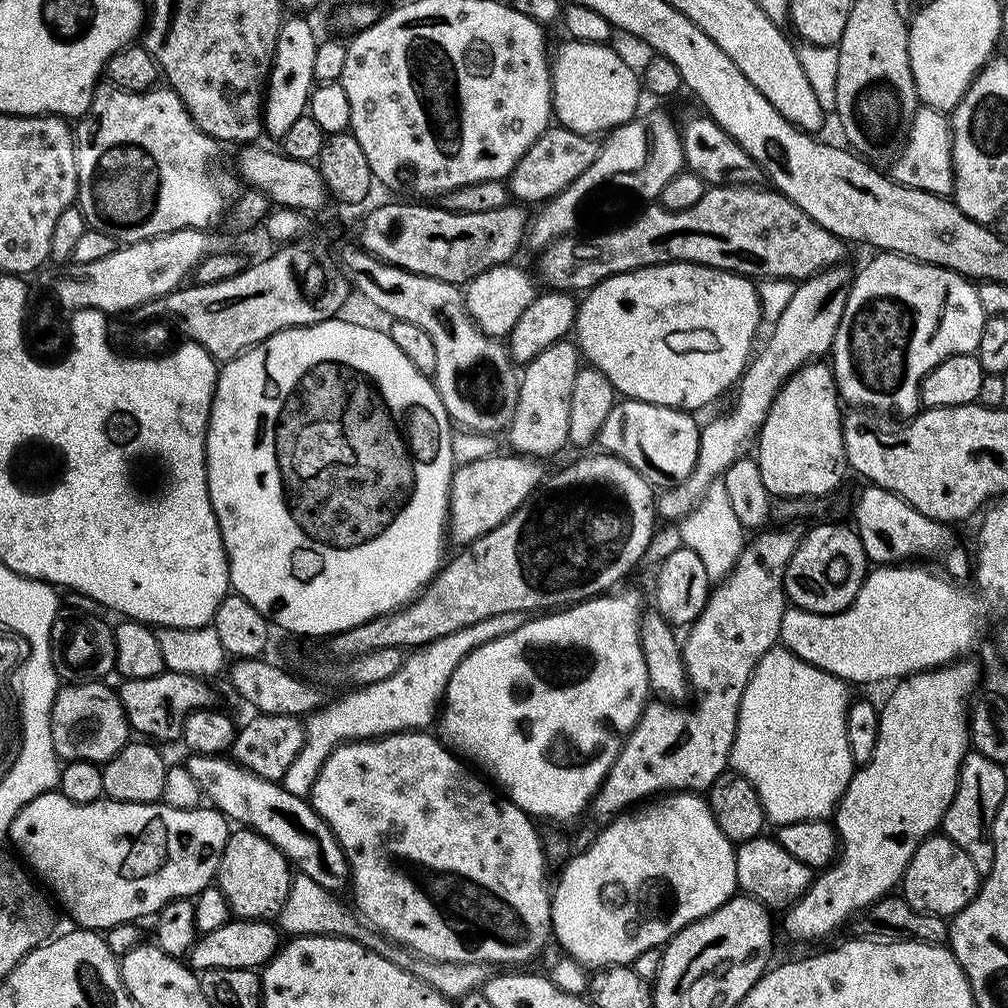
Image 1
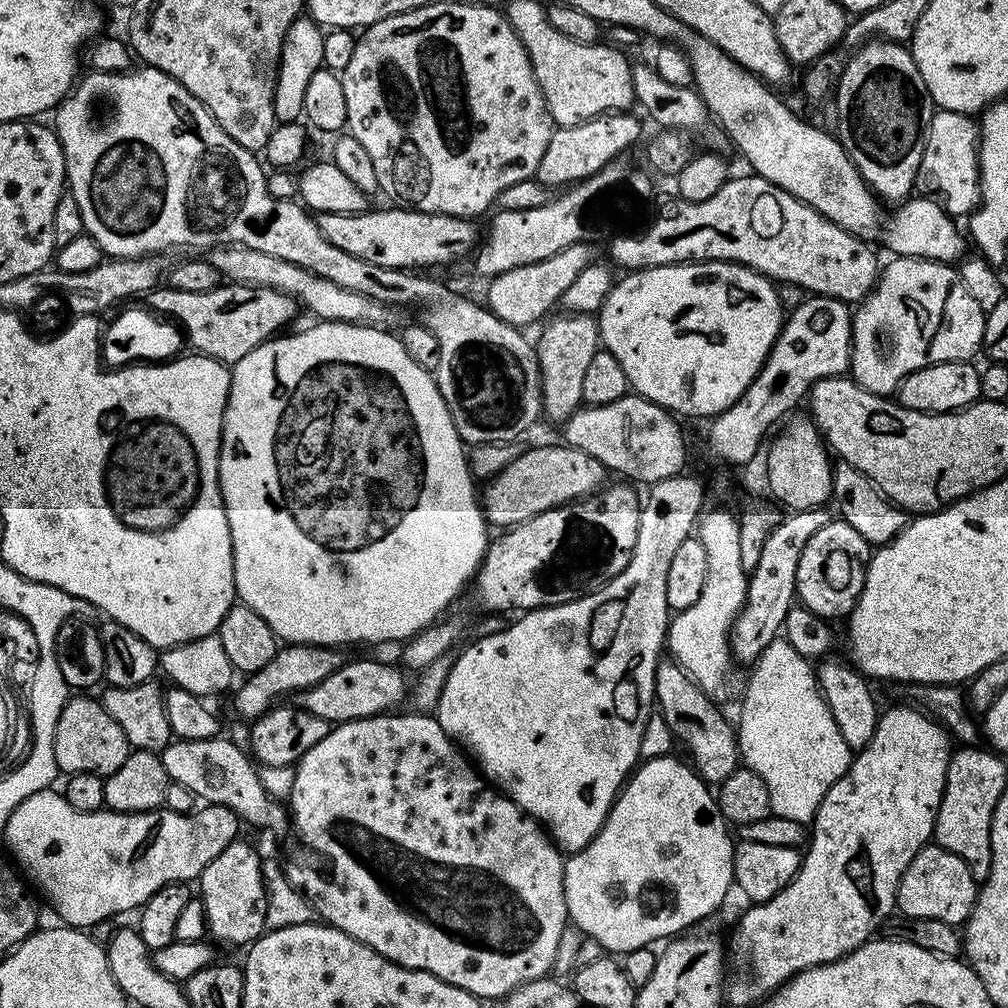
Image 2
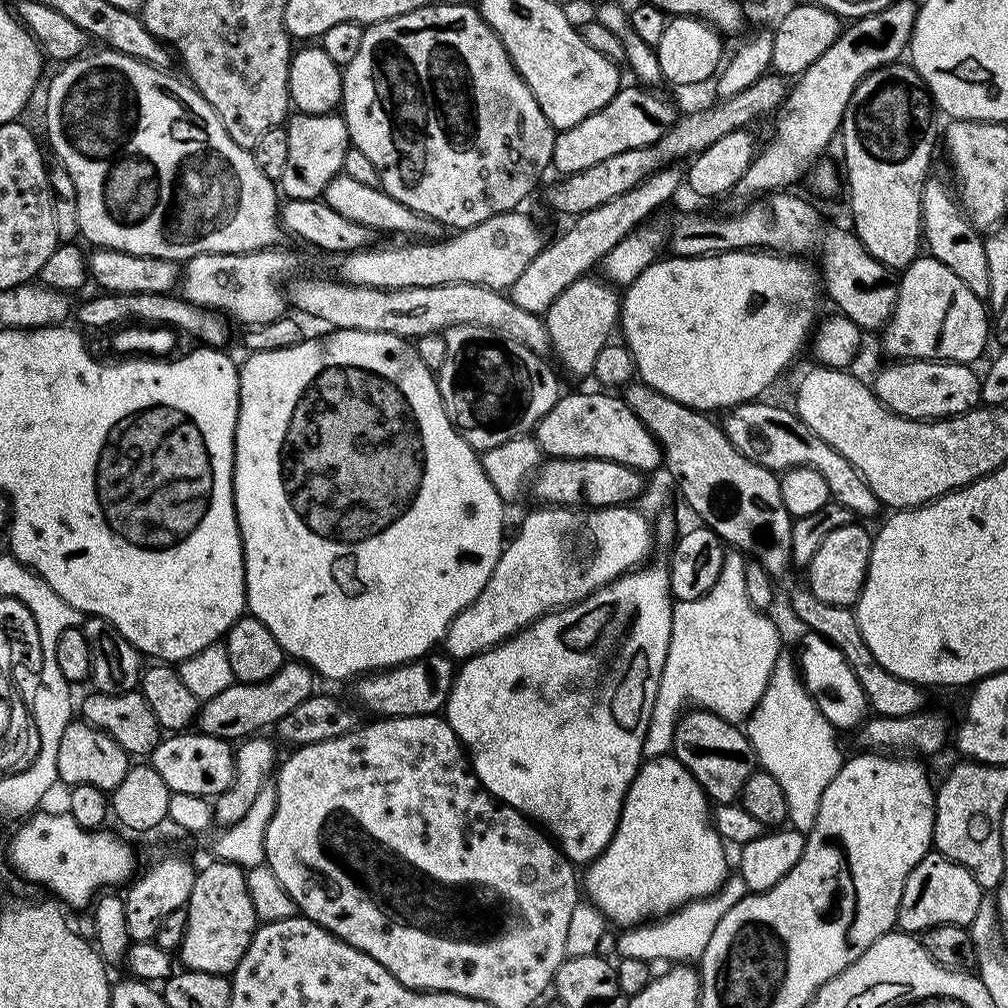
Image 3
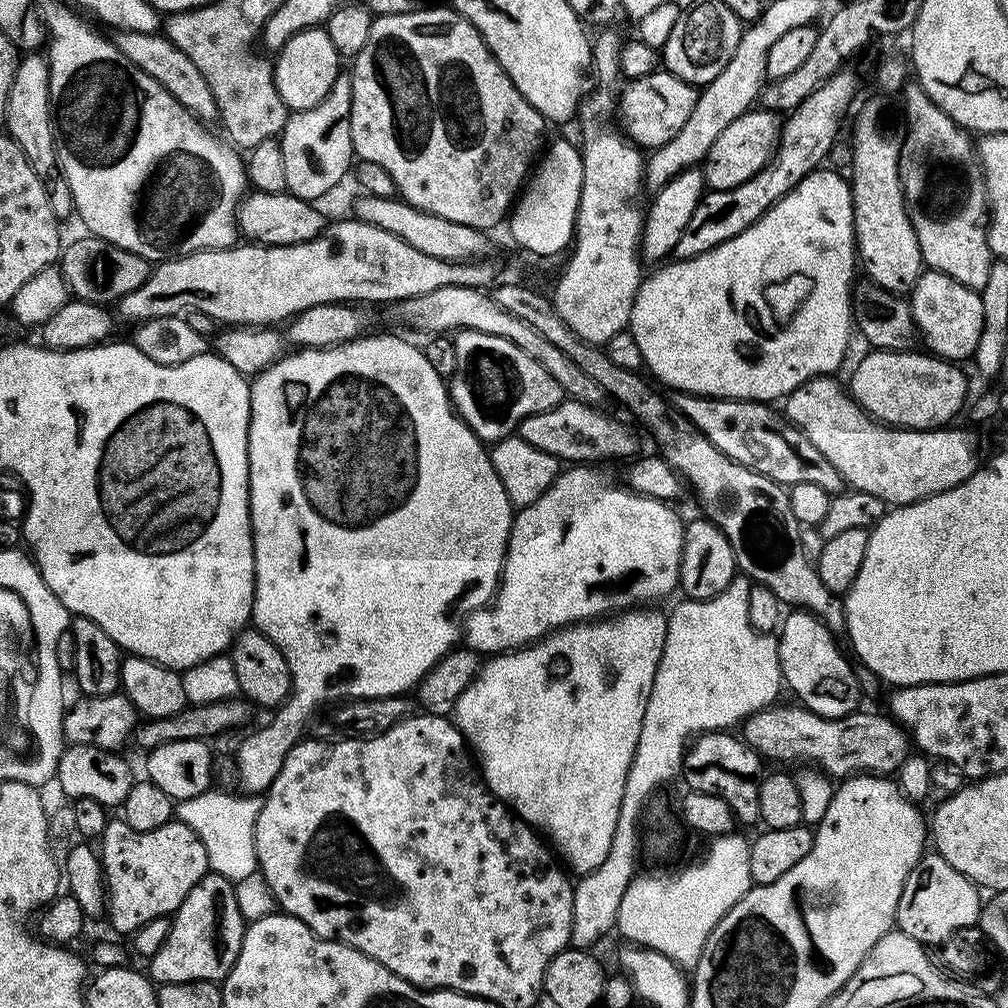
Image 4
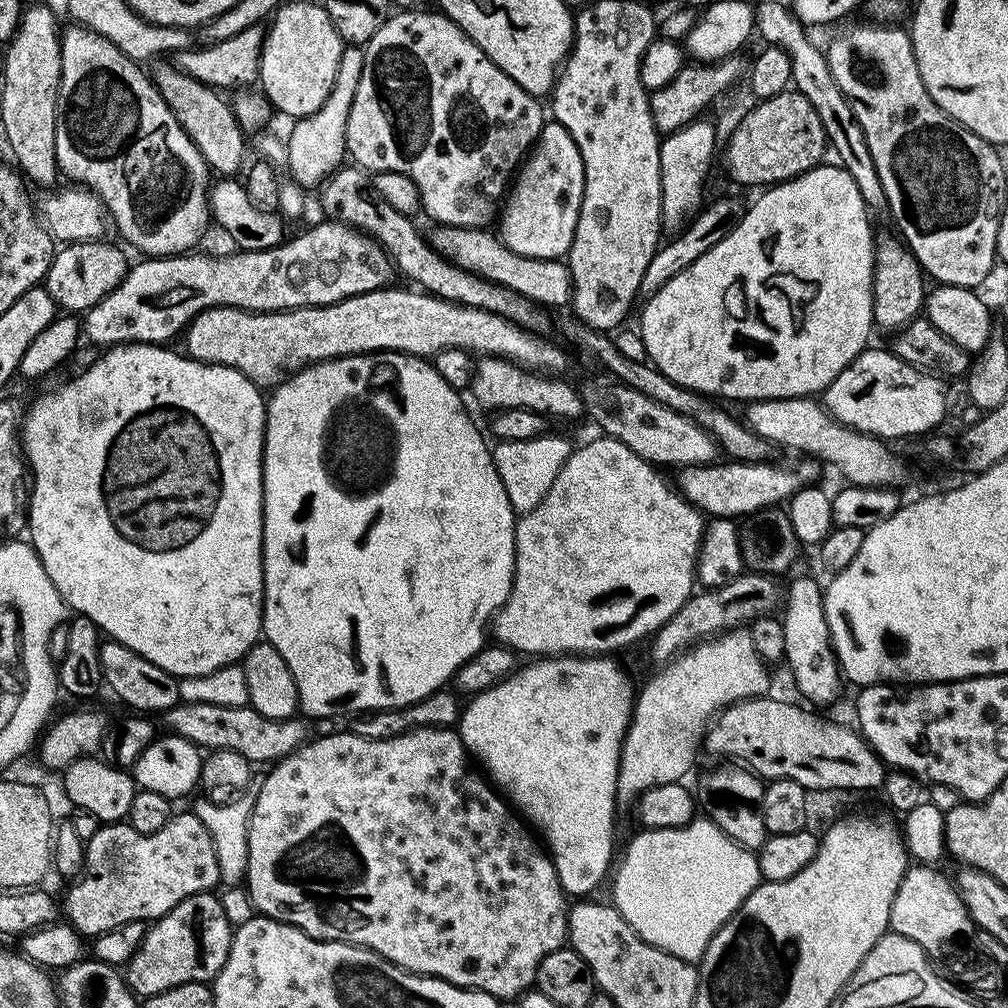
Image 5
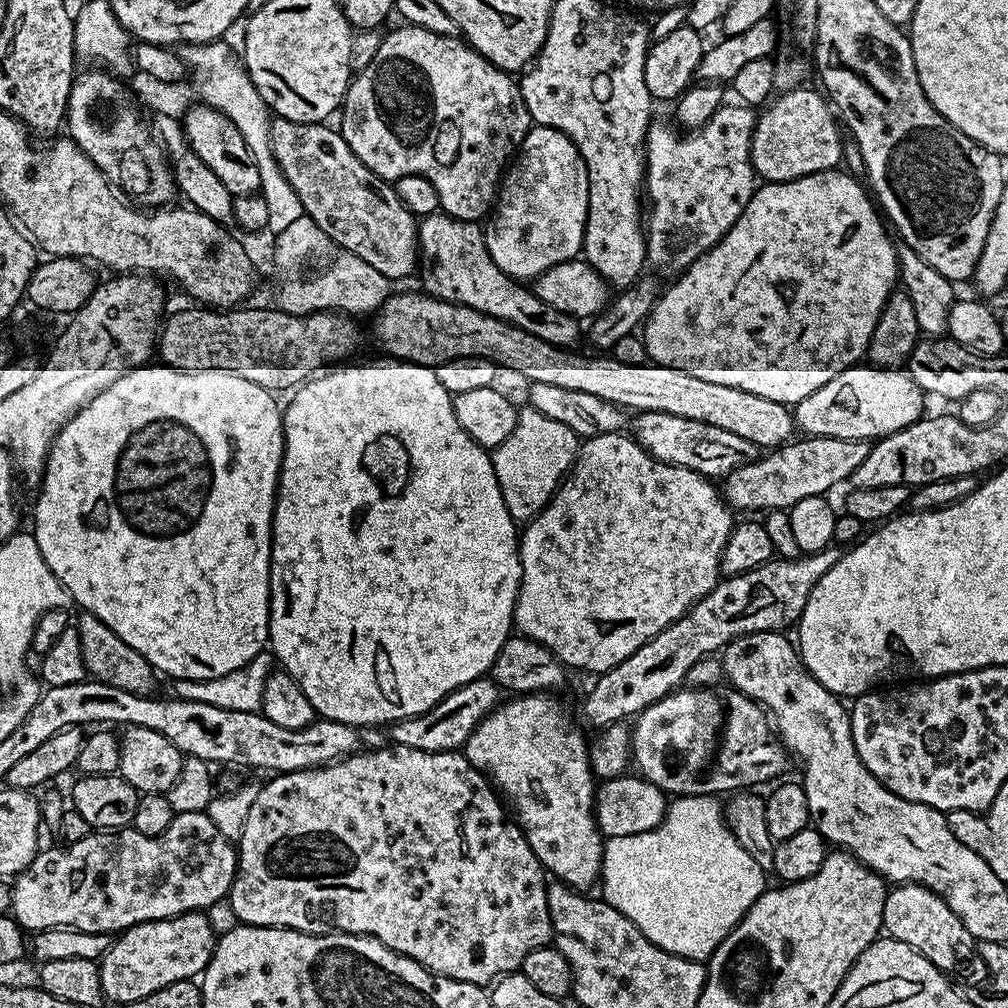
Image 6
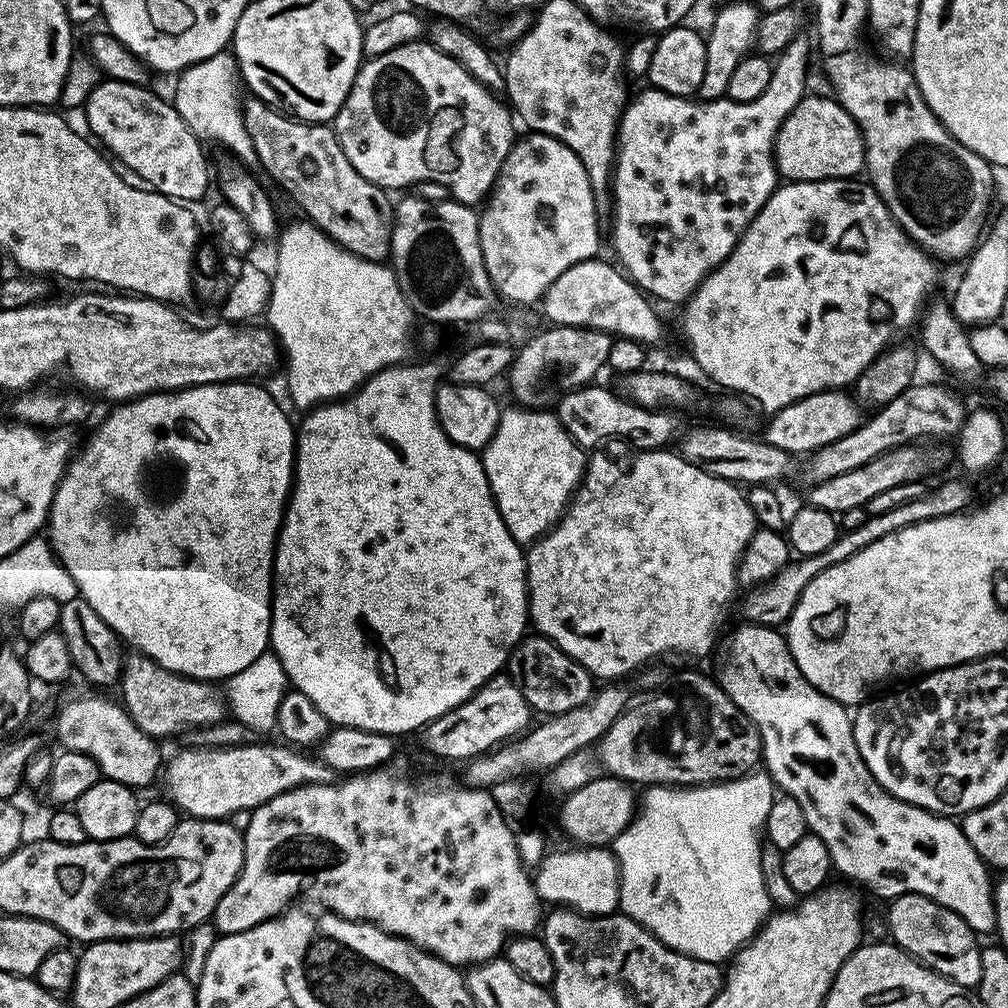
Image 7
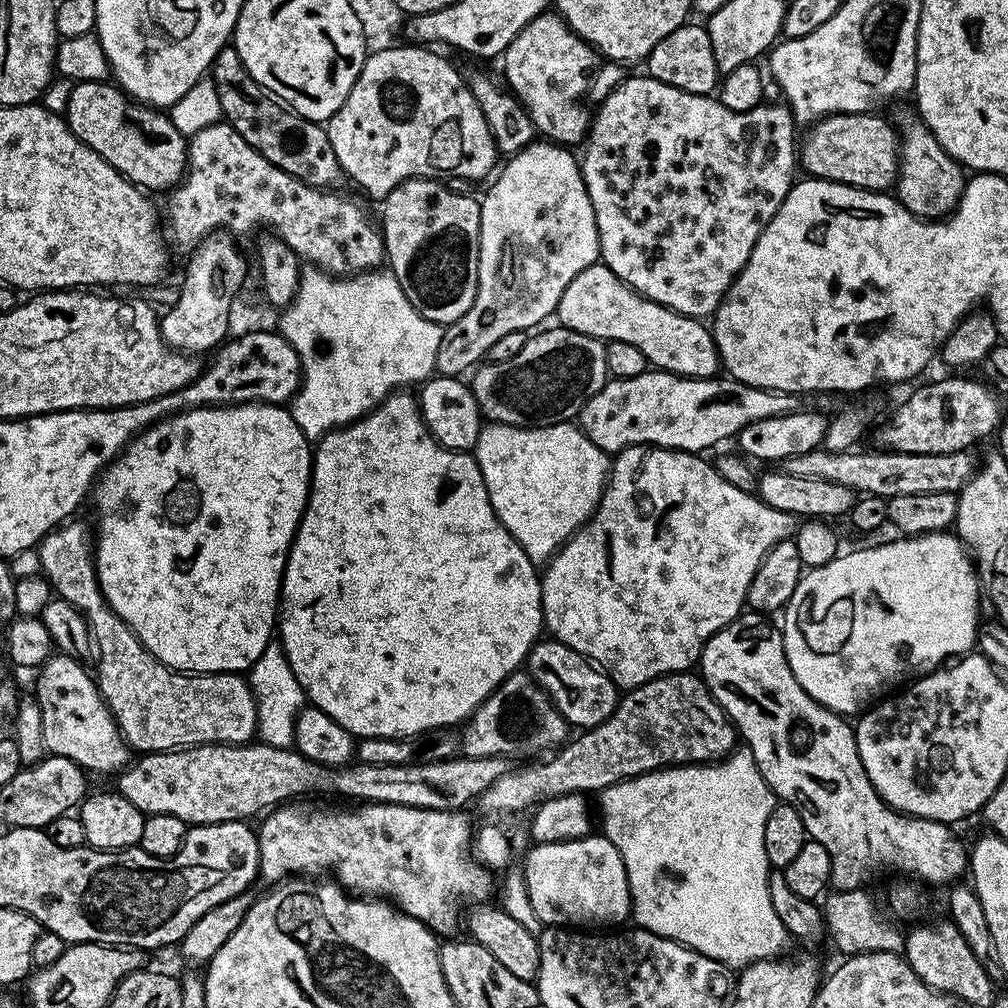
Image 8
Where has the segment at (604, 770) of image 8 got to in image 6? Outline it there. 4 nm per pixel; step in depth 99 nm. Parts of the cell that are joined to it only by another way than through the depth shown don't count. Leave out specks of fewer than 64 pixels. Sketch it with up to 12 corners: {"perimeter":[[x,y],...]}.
{"perimeter":[[684,686],[631,725],[673,797],[735,794],[792,762],[769,713]]}

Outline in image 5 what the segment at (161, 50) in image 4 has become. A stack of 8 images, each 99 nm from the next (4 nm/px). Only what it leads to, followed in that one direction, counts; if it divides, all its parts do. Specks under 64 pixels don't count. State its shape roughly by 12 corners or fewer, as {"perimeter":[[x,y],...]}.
{"perimeter":[[170,62],[150,75],[213,173],[243,169],[232,105]]}

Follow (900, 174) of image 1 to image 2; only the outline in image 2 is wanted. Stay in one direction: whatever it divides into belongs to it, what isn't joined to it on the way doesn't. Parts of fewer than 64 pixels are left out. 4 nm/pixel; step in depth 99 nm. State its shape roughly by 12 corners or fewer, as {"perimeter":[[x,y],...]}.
{"perimeter":[[933,111],[915,191],[953,218],[980,202],[978,124]]}

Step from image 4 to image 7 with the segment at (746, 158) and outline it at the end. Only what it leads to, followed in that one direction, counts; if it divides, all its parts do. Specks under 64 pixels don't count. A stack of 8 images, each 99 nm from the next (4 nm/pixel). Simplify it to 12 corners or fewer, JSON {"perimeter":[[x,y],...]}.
{"perimeter":[[805,95],[776,135],[785,181],[865,171],[864,133],[835,98]]}

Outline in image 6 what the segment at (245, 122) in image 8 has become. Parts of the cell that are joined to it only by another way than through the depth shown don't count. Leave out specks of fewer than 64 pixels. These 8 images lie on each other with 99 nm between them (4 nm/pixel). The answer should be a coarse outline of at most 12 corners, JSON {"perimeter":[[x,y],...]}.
{"perimeter":[[271,121],[304,215],[389,282],[418,220],[327,123]]}

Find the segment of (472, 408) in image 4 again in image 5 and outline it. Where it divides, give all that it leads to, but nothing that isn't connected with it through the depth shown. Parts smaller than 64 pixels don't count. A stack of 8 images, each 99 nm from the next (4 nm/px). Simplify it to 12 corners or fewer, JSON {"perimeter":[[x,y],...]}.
{"perimeter":[[481,359],[470,395],[484,408],[576,420],[584,400],[567,379]]}

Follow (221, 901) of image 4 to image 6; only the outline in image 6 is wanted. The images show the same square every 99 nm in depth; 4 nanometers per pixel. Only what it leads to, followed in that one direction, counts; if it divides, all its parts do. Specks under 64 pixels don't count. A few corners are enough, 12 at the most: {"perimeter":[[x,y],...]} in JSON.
{"perimeter":[[203,911],[130,926],[98,961],[126,1006],[199,977],[218,935]]}

